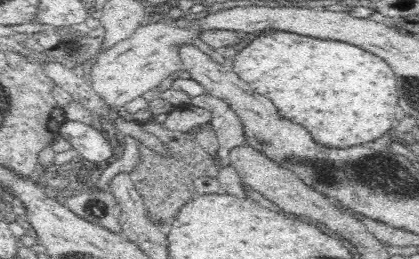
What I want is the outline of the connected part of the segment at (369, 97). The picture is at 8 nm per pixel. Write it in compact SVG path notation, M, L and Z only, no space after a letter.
M283 31L265 32L237 53L230 66L253 93L275 103L277 111L281 111L281 118L303 125L317 143L327 147L345 149L377 141L393 127L395 113L401 111L398 86L391 67L377 55L346 42L323 41Z

